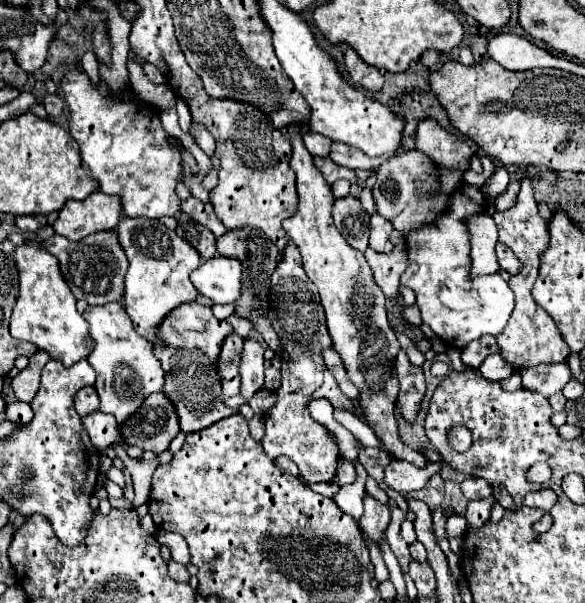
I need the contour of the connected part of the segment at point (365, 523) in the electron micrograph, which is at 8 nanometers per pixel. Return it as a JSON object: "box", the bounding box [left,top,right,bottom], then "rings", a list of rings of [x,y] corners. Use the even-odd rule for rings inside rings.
{"box":[360,494,390,542],"rings":[[[370,494],[364,496],[364,516],[360,520],[362,530],[368,534],[370,540],[380,542],[384,538],[384,530],[390,520],[390,510],[386,504],[380,504]]]}

